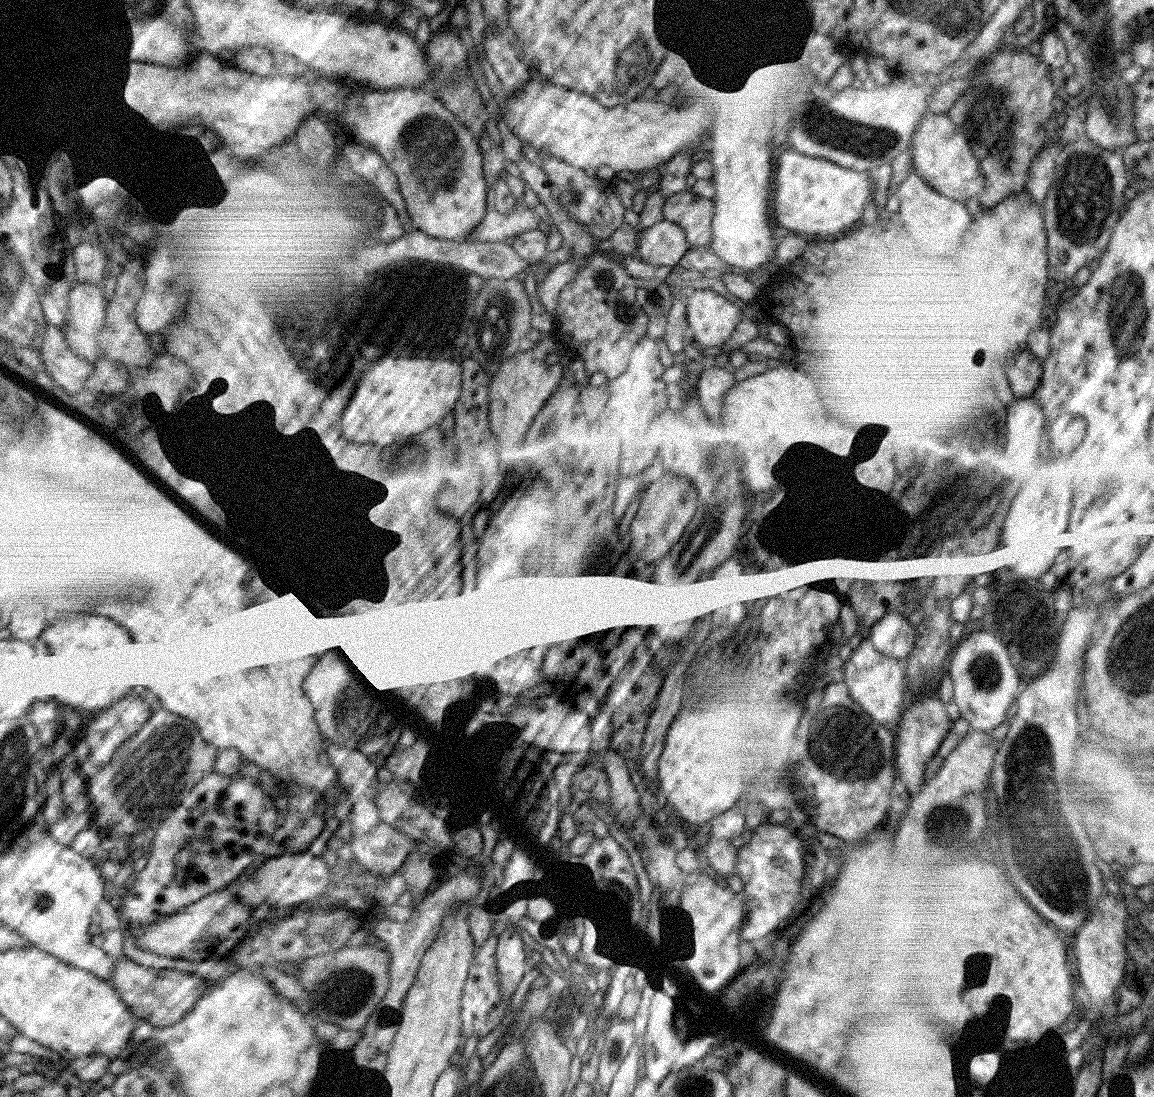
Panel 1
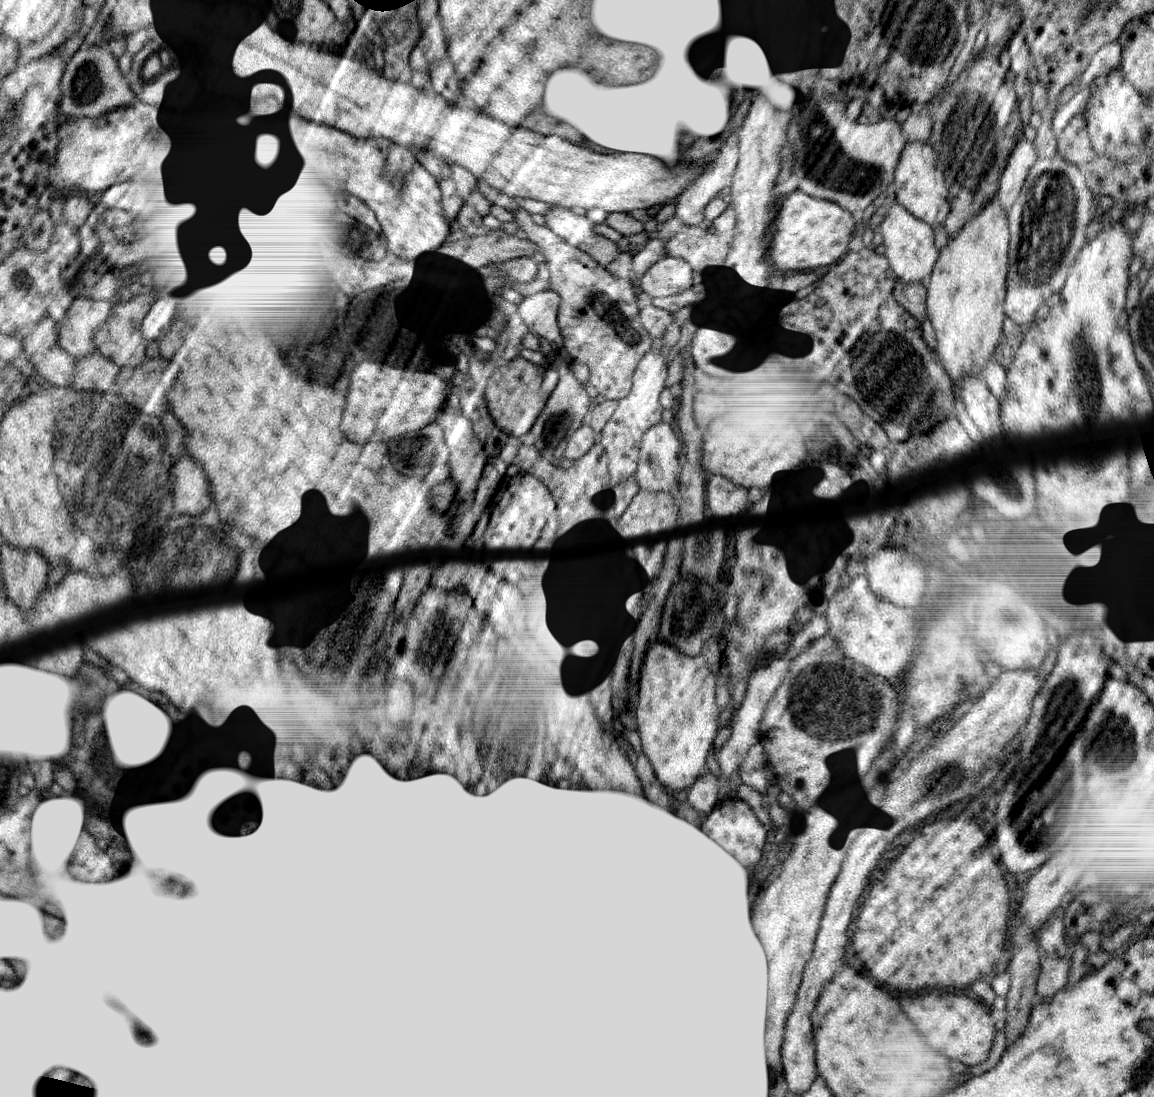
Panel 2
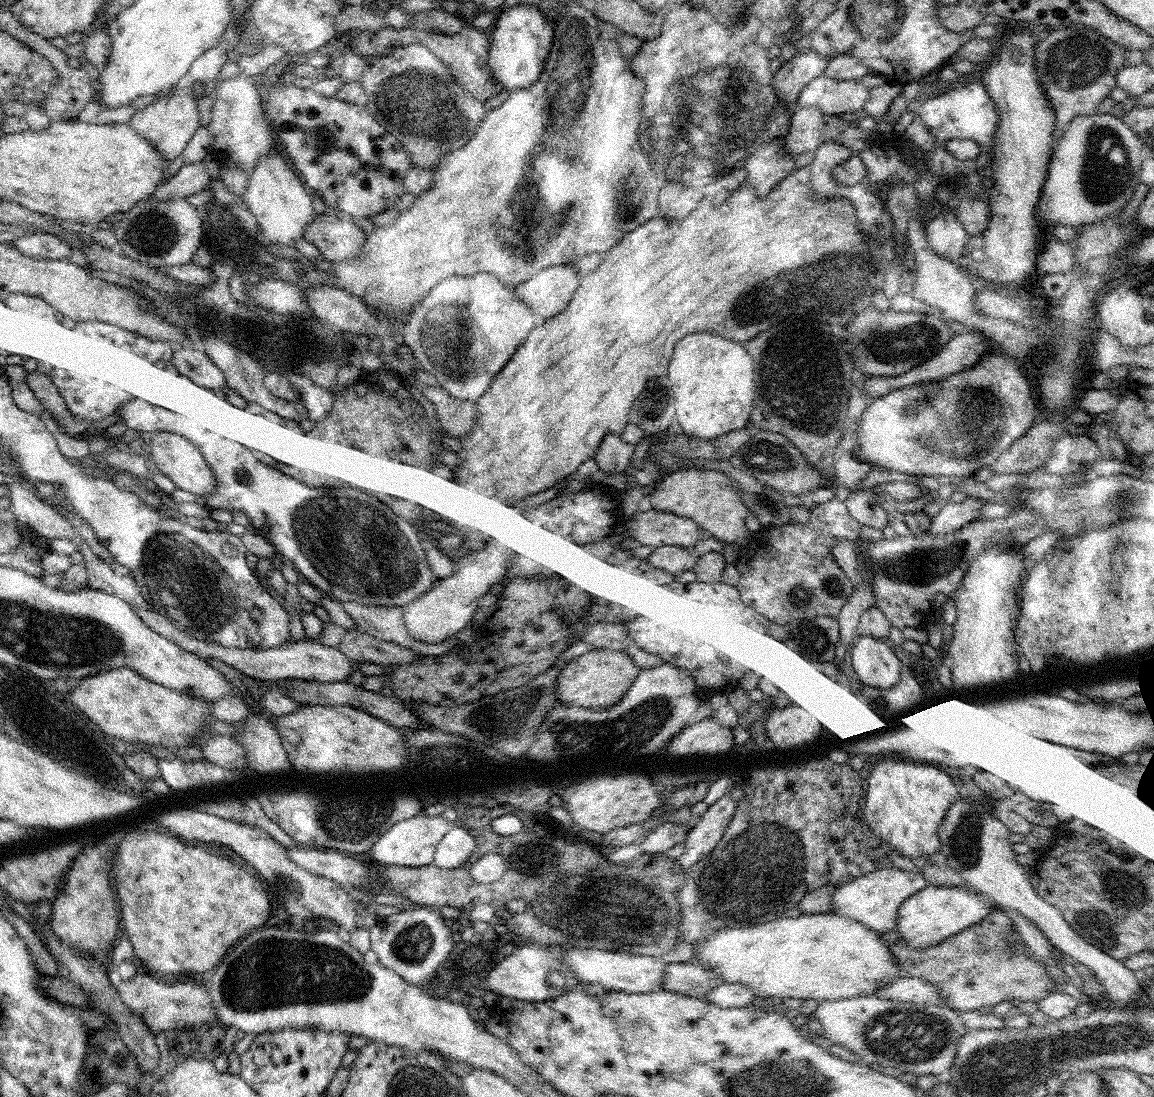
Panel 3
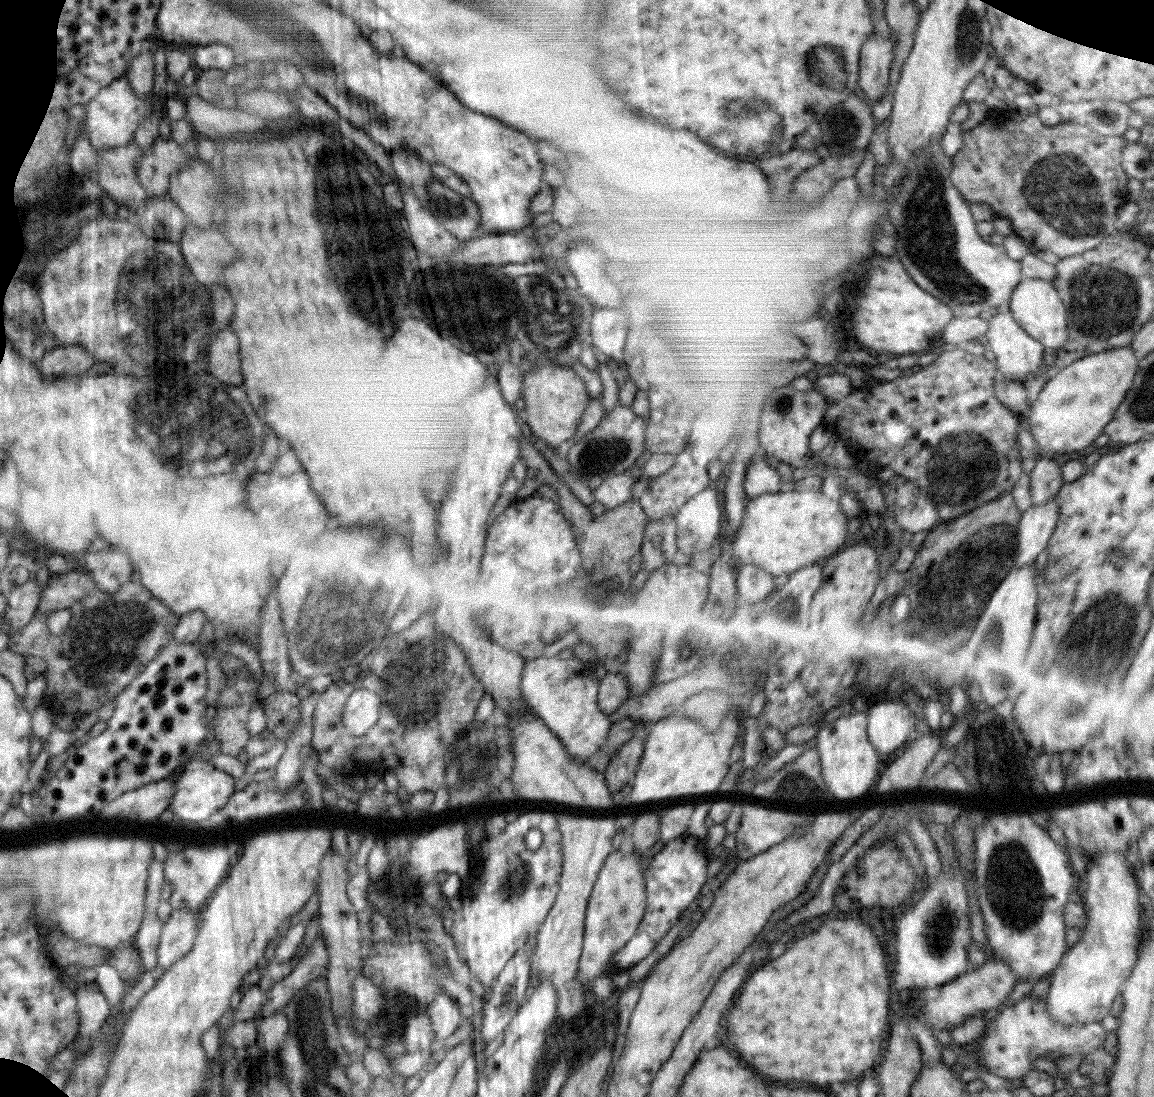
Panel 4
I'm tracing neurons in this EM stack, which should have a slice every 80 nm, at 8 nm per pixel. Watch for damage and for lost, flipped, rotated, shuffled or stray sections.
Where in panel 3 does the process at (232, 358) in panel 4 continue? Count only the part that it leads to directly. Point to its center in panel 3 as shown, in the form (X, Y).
(675, 203)

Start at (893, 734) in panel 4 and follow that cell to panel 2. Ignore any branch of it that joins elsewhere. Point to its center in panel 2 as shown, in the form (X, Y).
(899, 577)

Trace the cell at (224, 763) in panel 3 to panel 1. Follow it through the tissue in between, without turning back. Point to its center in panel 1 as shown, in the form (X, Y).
(721, 853)

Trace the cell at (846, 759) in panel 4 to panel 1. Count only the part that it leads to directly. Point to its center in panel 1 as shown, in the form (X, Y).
(877, 684)

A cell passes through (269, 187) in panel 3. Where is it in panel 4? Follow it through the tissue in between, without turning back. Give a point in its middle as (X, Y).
(200, 791)

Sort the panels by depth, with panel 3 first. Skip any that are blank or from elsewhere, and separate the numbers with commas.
3, 1, 2, 4

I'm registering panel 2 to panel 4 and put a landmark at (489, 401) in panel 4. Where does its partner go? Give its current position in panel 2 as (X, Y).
(449, 408)

